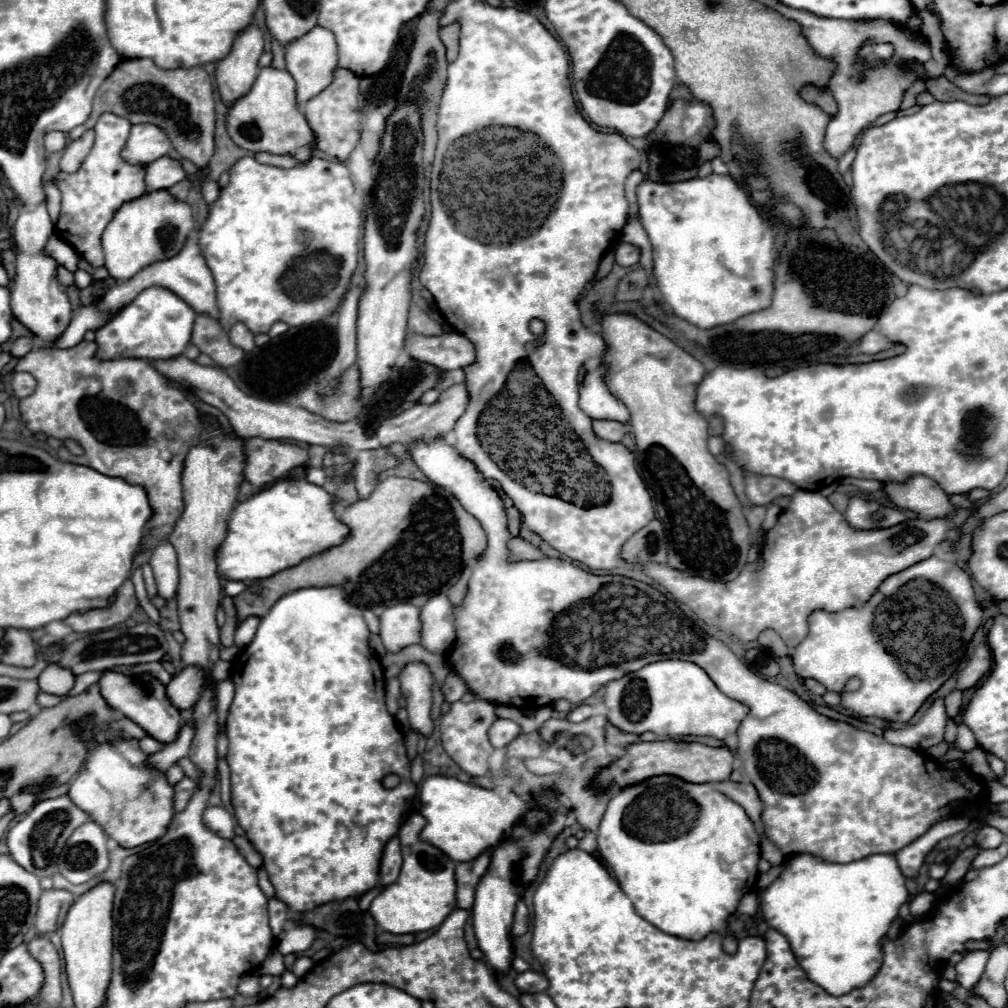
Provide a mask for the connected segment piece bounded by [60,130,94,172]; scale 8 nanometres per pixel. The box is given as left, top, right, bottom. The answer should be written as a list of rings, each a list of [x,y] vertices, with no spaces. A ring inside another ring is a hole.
[[[88,130],[88,132],[84,132],[82,138],[70,142],[62,152],[60,170],[62,172],[76,172],[80,168],[82,160],[88,156],[92,144],[94,144],[94,130]]]

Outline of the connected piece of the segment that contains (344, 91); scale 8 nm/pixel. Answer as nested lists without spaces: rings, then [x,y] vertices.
[[[338,68],[334,72],[334,82],[322,90],[318,96],[306,102],[304,114],[310,122],[310,128],[318,136],[318,150],[326,156],[346,160],[350,152],[354,150],[358,138],[360,138],[360,108],[358,108],[358,96],[360,96],[360,78],[354,72],[348,72],[344,68]]]

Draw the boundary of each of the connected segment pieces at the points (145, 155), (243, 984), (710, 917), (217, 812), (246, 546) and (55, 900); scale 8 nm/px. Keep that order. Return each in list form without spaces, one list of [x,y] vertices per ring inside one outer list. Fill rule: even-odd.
[[[136,124],[130,130],[128,142],[122,150],[122,156],[130,164],[150,164],[166,156],[172,150],[172,142],[156,124]]]
[[[258,974],[242,976],[242,978],[240,978],[240,984],[238,984],[238,992],[240,992],[240,994],[246,994],[246,996],[254,996],[254,994],[258,994],[258,990],[260,990],[258,980],[260,980]]]
[[[654,776],[650,780],[644,780],[642,784],[618,790],[610,798],[608,808],[604,812],[604,818],[600,822],[598,848],[600,848],[602,856],[604,856],[604,860],[608,862],[608,866],[612,868],[612,874],[618,880],[620,888],[630,898],[636,914],[640,918],[648,920],[658,930],[662,930],[666,934],[672,934],[672,936],[678,936],[678,938],[686,938],[686,940],[700,940],[710,932],[722,932],[726,928],[726,918],[730,914],[734,914],[740,898],[746,892],[754,890],[754,884],[756,884],[756,878],[758,878],[756,864],[760,860],[760,836],[756,834],[756,830],[754,830],[750,818],[746,816],[744,808],[740,808],[740,804],[728,800],[728,796],[718,792],[712,784],[690,784],[690,782],[684,782],[684,780],[676,778],[676,776]]]
[[[210,806],[204,812],[204,824],[224,838],[234,838],[234,820],[230,812],[222,806]]]
[[[280,480],[272,488],[262,490],[248,500],[240,502],[228,522],[228,536],[218,550],[218,572],[228,580],[260,580],[274,576],[284,568],[292,568],[312,556],[312,552],[324,552],[324,548],[334,548],[348,536],[348,528],[340,524],[332,508],[334,496],[322,486],[310,484],[308,480]]]
[[[46,890],[38,900],[38,914],[36,914],[36,932],[46,934],[60,928],[60,920],[66,908],[74,902],[74,896],[66,890]]]

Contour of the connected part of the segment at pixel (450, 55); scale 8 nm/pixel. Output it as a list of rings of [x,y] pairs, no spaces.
[[[452,22],[440,30],[440,38],[446,44],[446,58],[448,62],[456,60],[458,56],[458,42],[460,42],[460,22]]]

